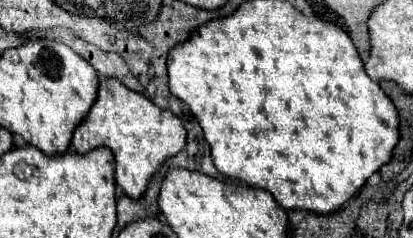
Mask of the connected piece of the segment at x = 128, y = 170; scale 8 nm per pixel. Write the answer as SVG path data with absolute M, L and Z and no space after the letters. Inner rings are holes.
M102 80L98 100L86 120L76 128L72 148L78 154L88 154L94 148L110 148L116 158L116 182L128 198L142 198L148 182L160 170L164 160L176 156L186 146L186 128L180 118L158 108L146 96L124 88L118 80Z

